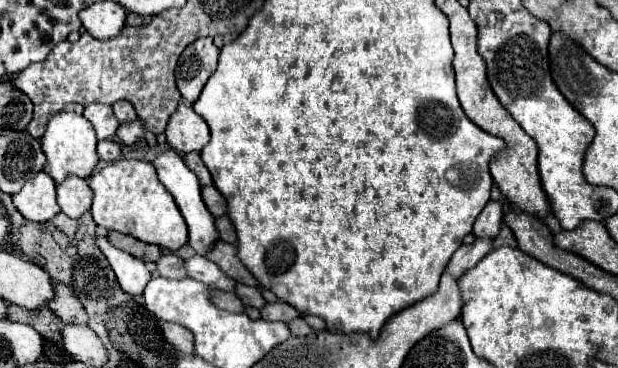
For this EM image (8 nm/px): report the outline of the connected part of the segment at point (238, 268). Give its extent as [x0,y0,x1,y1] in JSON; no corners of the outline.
[207,241,261,287]

